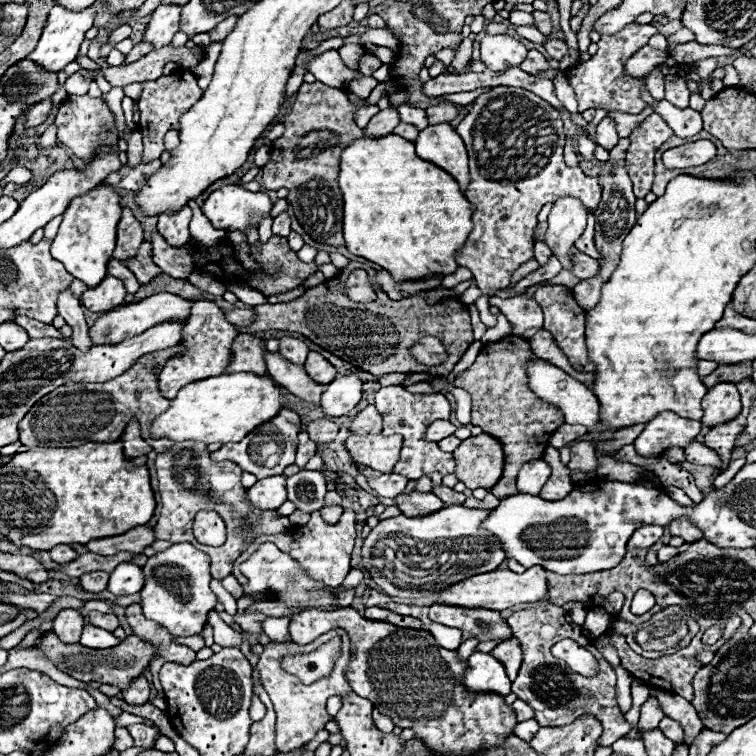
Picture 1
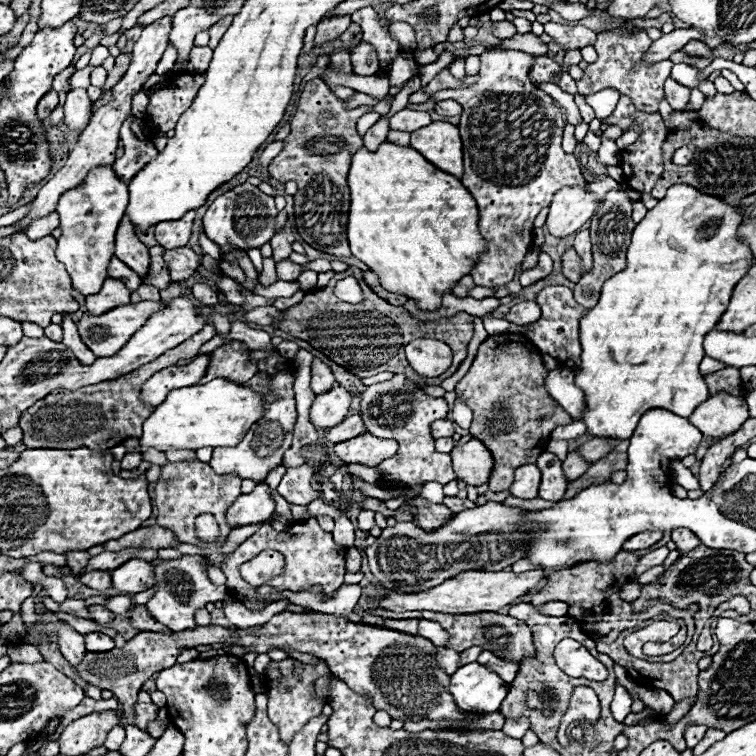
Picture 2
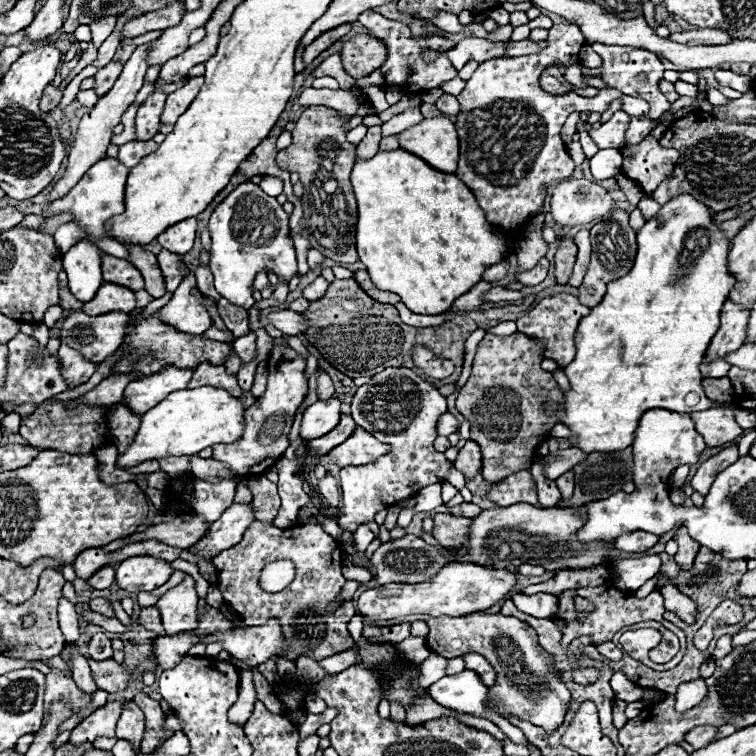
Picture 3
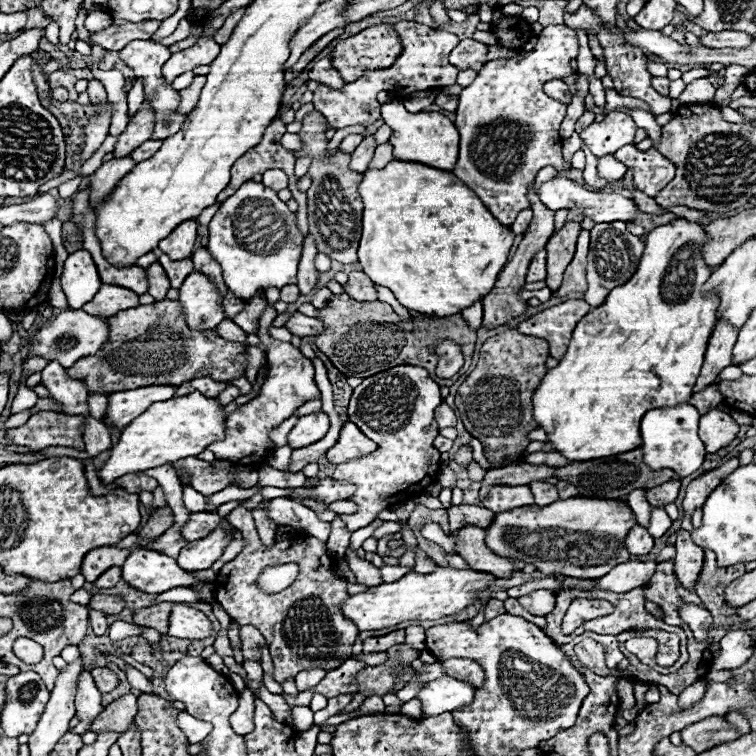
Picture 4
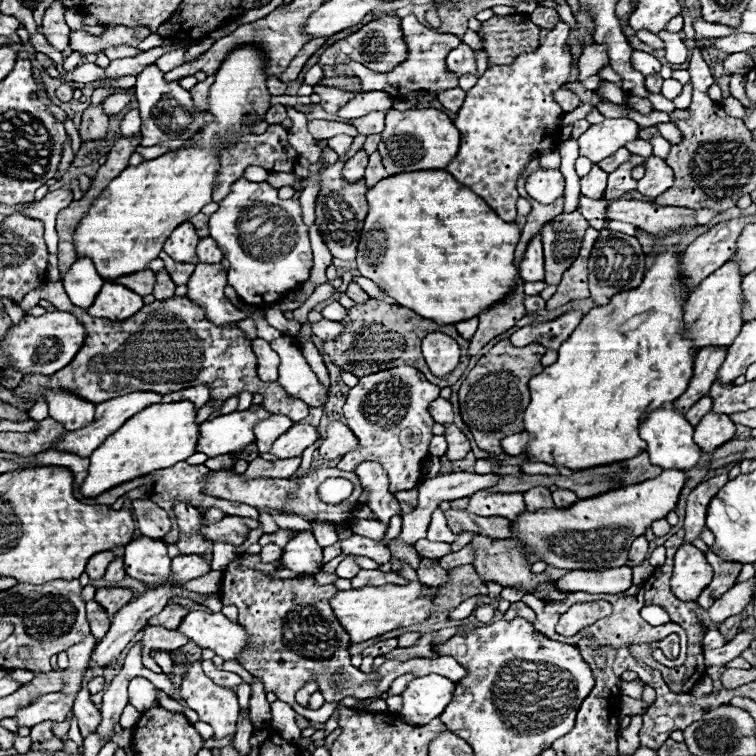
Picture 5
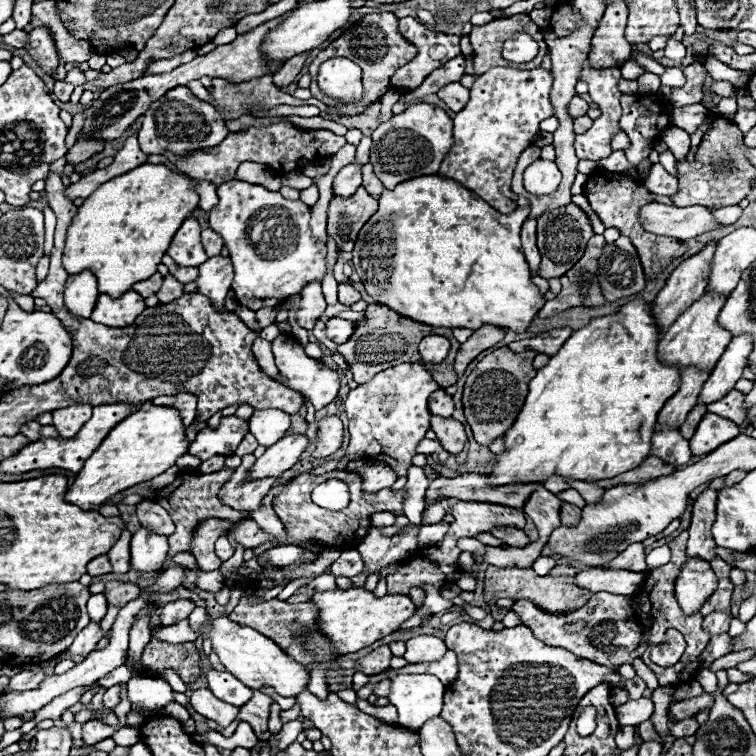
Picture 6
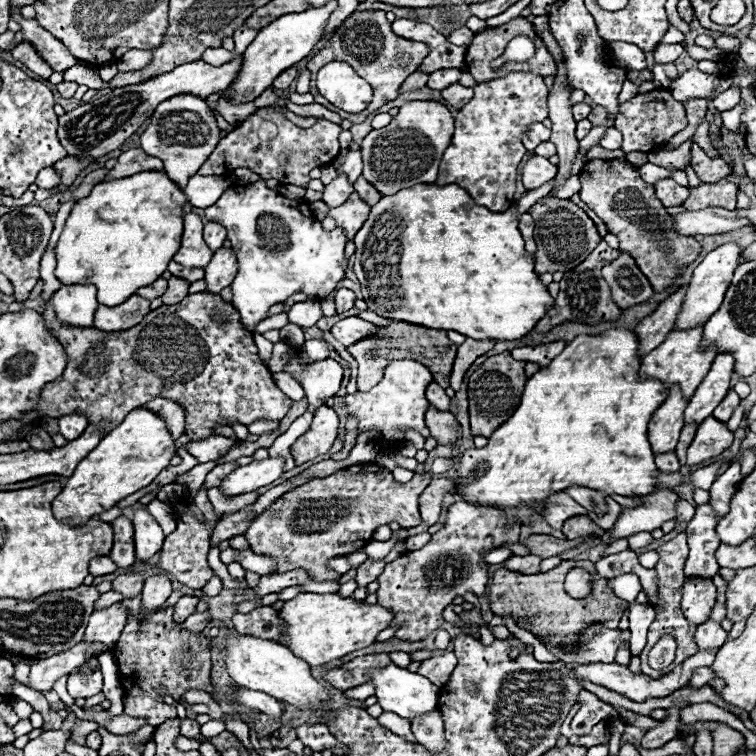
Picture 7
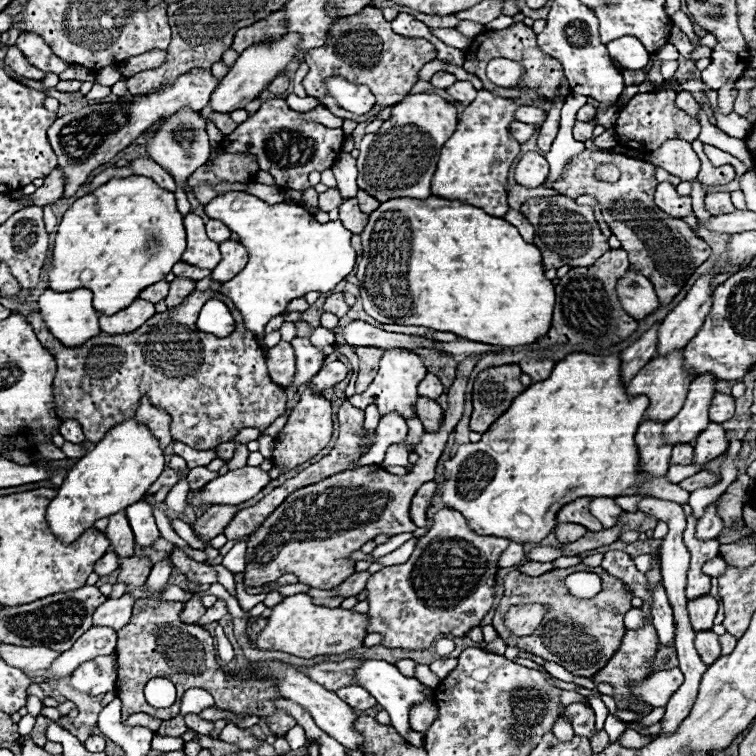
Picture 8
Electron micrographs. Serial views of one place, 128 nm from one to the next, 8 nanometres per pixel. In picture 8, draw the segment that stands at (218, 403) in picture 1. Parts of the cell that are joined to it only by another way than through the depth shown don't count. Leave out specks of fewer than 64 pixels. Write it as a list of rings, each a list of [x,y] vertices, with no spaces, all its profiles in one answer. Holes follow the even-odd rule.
[[[134,418],[116,424],[108,430],[104,440],[86,452],[86,456],[82,456],[66,474],[62,486],[58,488],[58,496],[46,510],[46,520],[52,532],[66,544],[74,542],[80,532],[88,530],[98,518],[116,514],[138,502],[156,482],[164,466],[164,450],[160,448],[156,436],[152,436],[150,428],[144,428],[144,424],[138,424]]]

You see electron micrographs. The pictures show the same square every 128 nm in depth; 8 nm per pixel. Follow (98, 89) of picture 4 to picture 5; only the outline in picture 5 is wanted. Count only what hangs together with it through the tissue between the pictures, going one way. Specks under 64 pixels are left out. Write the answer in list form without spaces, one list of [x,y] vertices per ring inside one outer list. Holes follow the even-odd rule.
[[[102,104],[88,106],[82,116],[80,124],[80,138],[82,140],[102,140],[108,130],[108,116],[102,110]]]

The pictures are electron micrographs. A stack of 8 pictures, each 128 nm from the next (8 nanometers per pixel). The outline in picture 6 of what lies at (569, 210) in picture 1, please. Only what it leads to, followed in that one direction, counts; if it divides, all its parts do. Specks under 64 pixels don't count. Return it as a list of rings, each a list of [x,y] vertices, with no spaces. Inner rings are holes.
[[[536,160],[524,170],[524,188],[530,194],[546,196],[556,192],[560,184],[560,170],[550,160]],[[660,202],[644,204],[644,208],[640,208],[638,212],[638,220],[644,230],[678,240],[690,240],[720,226],[718,222],[714,222],[710,210],[704,206],[678,208]]]

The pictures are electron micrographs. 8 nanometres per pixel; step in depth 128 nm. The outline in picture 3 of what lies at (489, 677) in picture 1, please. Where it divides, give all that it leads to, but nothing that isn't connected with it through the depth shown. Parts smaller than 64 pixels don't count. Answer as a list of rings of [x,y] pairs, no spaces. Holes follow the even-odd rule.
[[[464,670],[454,676],[444,676],[442,680],[430,686],[430,696],[440,706],[454,708],[458,712],[466,712],[494,722],[514,742],[526,742],[526,736],[520,728],[512,726],[504,716],[500,716],[494,708],[488,706],[488,686],[472,670]]]

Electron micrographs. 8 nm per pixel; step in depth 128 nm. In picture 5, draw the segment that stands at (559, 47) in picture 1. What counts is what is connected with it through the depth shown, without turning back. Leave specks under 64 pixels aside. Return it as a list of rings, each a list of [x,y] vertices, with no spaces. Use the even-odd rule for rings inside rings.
[[[460,44],[448,54],[446,64],[448,64],[448,70],[456,72],[458,76],[474,74],[476,72],[476,50],[472,50],[468,44]]]

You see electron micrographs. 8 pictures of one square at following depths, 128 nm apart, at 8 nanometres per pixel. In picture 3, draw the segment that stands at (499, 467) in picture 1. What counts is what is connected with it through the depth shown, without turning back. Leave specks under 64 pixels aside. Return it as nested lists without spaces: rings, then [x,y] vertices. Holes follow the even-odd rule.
[[[468,440],[464,448],[460,448],[458,458],[454,460],[454,468],[468,478],[474,478],[482,472],[482,454],[480,454],[480,446],[474,440]]]

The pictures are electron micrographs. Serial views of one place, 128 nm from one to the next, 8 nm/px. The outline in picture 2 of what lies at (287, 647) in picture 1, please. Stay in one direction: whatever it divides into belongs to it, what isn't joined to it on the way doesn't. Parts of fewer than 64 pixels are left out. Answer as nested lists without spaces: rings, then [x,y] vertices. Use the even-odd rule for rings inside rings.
[[[294,658],[284,660],[270,660],[266,668],[266,692],[268,692],[268,716],[278,726],[280,738],[284,744],[290,744],[296,732],[308,724],[308,720],[322,714],[324,704],[328,702],[328,688],[332,682],[332,672],[328,664],[320,660],[318,664],[304,664]]]

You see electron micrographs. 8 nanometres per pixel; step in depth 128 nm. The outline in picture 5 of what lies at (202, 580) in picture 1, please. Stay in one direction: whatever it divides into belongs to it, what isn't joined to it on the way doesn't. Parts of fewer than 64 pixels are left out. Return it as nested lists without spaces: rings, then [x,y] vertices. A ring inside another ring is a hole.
[[[190,610],[182,618],[178,632],[200,648],[212,648],[224,660],[238,658],[238,652],[244,650],[248,642],[248,634],[240,624],[230,622],[224,614],[206,614],[198,610]]]

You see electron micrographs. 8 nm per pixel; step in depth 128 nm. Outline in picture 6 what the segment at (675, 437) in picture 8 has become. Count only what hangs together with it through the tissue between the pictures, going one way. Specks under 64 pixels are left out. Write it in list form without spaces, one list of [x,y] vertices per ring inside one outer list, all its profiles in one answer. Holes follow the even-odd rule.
[[[750,334],[734,336],[718,364],[712,368],[712,374],[698,396],[698,404],[710,404],[724,398],[740,380],[744,368],[748,366],[748,356],[752,354],[752,350],[754,344]]]

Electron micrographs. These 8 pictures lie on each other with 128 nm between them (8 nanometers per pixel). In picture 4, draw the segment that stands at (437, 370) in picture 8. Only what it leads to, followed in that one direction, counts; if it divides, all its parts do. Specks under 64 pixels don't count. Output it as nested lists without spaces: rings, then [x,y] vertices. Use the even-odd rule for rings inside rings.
[[[346,292],[334,296],[326,302],[324,308],[318,310],[318,320],[324,324],[324,330],[316,336],[316,346],[328,356],[328,360],[344,374],[344,376],[374,376],[376,372],[384,372],[388,368],[400,364],[412,364],[426,368],[430,378],[440,386],[452,386],[470,366],[474,354],[476,332],[464,322],[462,314],[436,318],[436,316],[414,316],[412,320],[402,320],[390,304],[384,302],[358,302],[350,298]],[[442,340],[452,340],[464,350],[464,366],[462,370],[444,380],[436,376],[436,346]]]

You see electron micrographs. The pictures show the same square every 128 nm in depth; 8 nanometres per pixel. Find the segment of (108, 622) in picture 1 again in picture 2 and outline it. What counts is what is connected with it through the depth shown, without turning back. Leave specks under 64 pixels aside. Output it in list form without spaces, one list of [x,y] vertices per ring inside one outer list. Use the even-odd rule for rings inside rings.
[[[98,604],[96,606],[90,606],[88,612],[90,612],[92,620],[96,620],[98,624],[110,624],[114,620],[114,614],[110,610],[106,610],[104,606],[98,606]]]

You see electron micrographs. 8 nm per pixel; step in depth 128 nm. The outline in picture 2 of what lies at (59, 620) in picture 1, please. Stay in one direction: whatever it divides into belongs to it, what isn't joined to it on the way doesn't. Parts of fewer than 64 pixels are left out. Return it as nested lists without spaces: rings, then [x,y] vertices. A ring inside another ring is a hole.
[[[66,620],[58,622],[58,646],[62,656],[70,664],[80,664],[86,648],[84,648],[84,636],[76,632]]]

